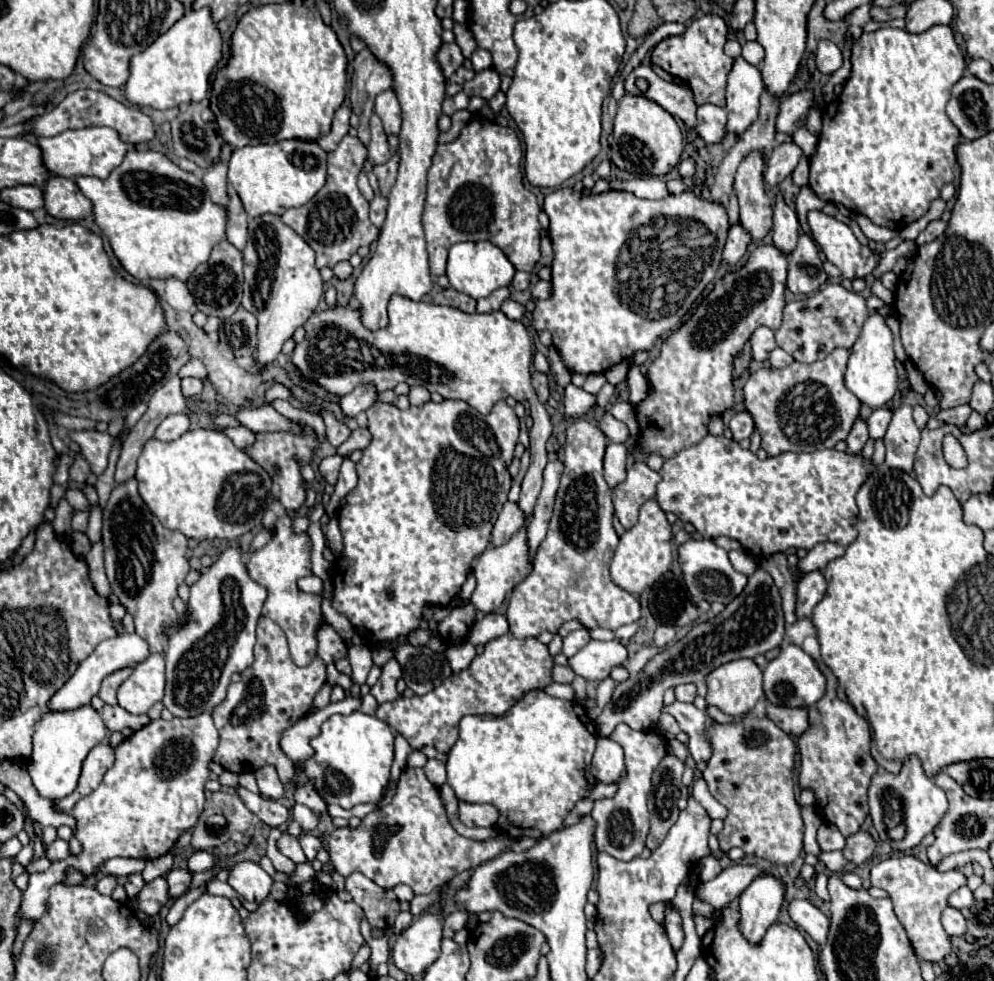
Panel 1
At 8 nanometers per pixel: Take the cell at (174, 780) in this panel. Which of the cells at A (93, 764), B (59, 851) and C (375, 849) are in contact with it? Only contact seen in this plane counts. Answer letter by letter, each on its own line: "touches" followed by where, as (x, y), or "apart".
A: touches (98, 785)
B: touches (62, 859)
C: apart

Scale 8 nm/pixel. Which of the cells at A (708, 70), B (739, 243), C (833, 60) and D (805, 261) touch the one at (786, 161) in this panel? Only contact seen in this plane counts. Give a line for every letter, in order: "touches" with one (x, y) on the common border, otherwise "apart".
A: apart
B: apart
C: apart
D: apart

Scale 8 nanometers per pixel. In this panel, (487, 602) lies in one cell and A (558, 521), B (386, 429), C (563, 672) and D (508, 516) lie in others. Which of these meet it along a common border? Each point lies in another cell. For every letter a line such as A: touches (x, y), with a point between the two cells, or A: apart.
A: touches (519, 582)
B: touches (480, 553)
C: apart
D: touches (510, 537)

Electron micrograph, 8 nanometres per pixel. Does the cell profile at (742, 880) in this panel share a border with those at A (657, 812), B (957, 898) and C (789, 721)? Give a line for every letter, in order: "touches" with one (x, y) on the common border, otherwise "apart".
A: apart
B: apart
C: apart

